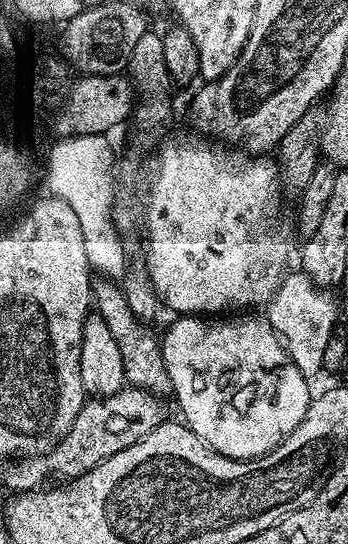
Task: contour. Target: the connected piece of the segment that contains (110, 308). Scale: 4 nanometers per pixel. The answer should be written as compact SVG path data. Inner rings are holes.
M101 278L92 285L91 296L95 301L96 315L107 322L107 330L111 330L115 342L119 342L119 354L123 354L123 370L125 371L125 382L130 388L143 388L147 392L161 394L169 388L169 375L163 362L161 353L161 342L158 333L153 333L152 327L146 326L138 320L137 315L131 310L124 291L117 288L116 283Z

